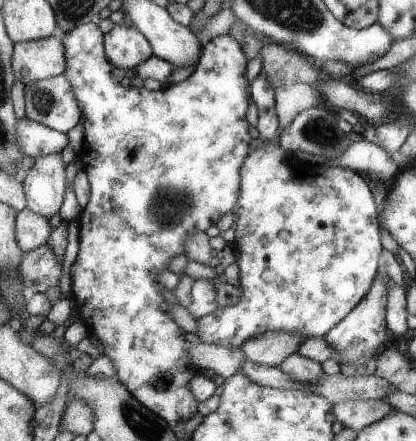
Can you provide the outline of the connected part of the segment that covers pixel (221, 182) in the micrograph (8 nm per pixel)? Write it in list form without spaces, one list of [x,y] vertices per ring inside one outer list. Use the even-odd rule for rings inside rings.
[[[95,21],[85,23],[75,28],[71,28],[63,34],[65,46],[65,78],[73,86],[73,96],[79,103],[81,114],[84,115],[82,144],[78,156],[81,169],[85,172],[90,186],[88,203],[80,209],[78,214],[78,251],[75,261],[69,267],[70,290],[73,298],[73,306],[77,312],[79,322],[84,327],[92,339],[99,340],[99,348],[102,354],[107,356],[114,368],[114,377],[121,382],[121,386],[127,388],[129,396],[133,396],[141,406],[166,420],[170,425],[176,422],[189,420],[195,414],[195,404],[197,400],[193,398],[189,390],[189,380],[191,380],[191,370],[187,368],[187,350],[189,342],[183,338],[183,331],[175,322],[172,315],[167,310],[167,301],[159,296],[159,290],[163,293],[163,286],[155,286],[155,270],[157,275],[167,270],[167,260],[171,260],[185,250],[185,236],[191,232],[205,232],[209,226],[215,226],[221,214],[233,212],[236,205],[237,196],[240,193],[240,168],[244,164],[245,158],[249,156],[249,146],[247,142],[251,140],[247,134],[247,120],[244,116],[249,106],[249,86],[245,80],[245,56],[239,50],[239,44],[228,34],[215,36],[202,46],[199,58],[197,59],[193,72],[181,82],[165,85],[156,91],[147,89],[124,87],[117,80],[109,76],[112,69],[111,62],[107,62],[104,53],[104,34],[101,32]]]

